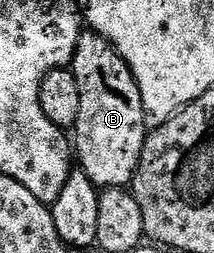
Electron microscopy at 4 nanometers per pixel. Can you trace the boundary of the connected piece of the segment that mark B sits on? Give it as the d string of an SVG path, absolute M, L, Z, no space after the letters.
M82 32L78 35L78 47L74 49L72 69L76 84L80 88L80 116L72 127L72 146L76 151L76 162L80 169L98 188L126 188L134 181L138 161L146 143L148 119L142 106L140 88L128 64L118 55L109 38L101 34Z

